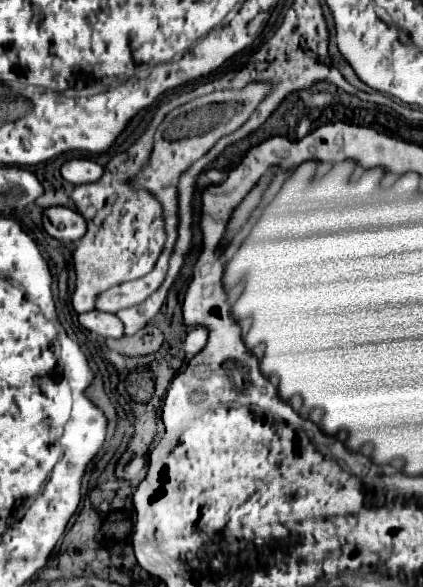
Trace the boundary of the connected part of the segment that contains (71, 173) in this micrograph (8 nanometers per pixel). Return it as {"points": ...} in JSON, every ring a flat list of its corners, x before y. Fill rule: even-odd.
{"points":[[72,158,72,160,64,162,60,172,66,182,78,186,78,184,88,184,88,182,100,180,104,174,104,168,92,160,86,160,86,158]]}

